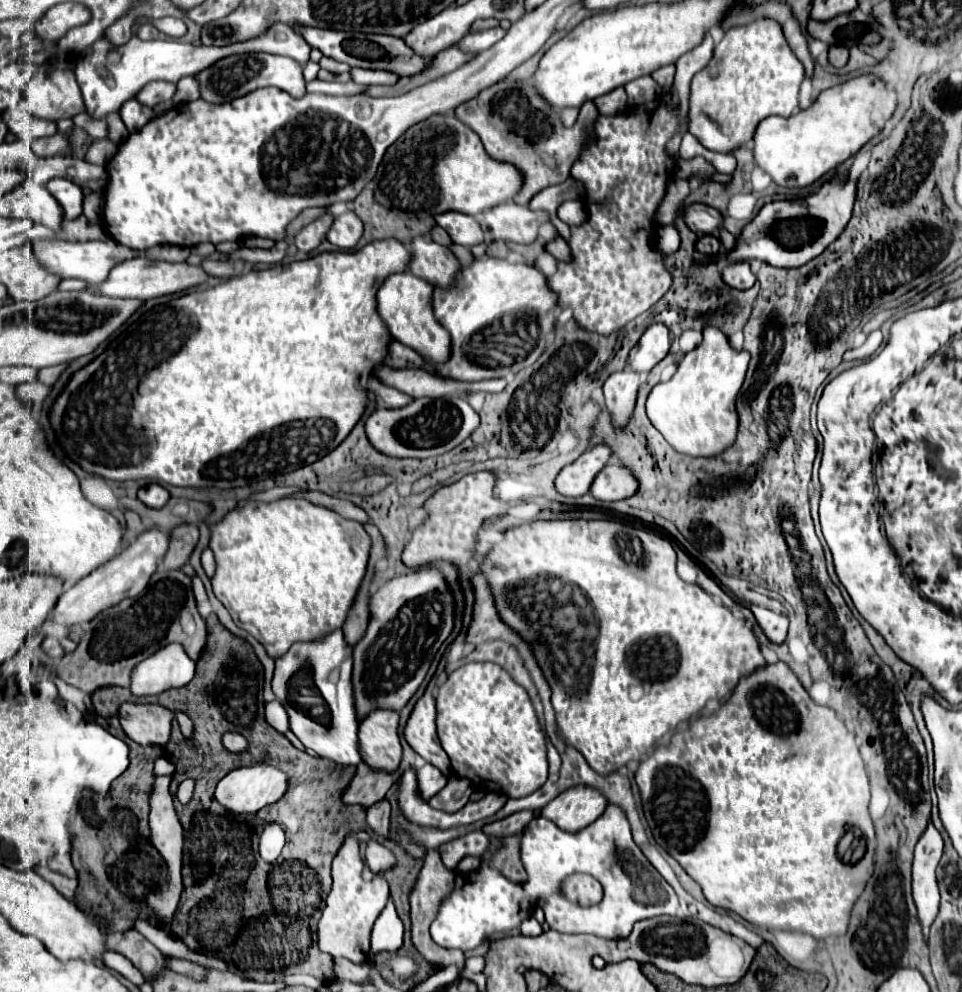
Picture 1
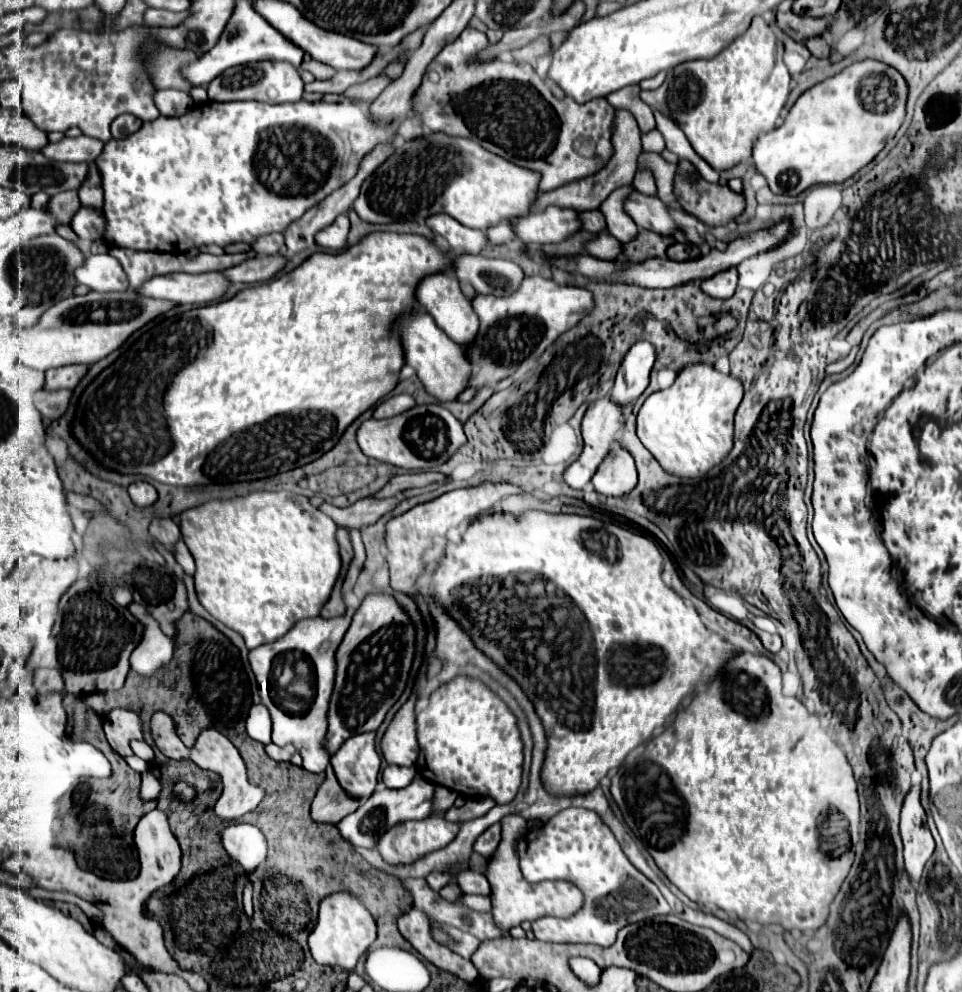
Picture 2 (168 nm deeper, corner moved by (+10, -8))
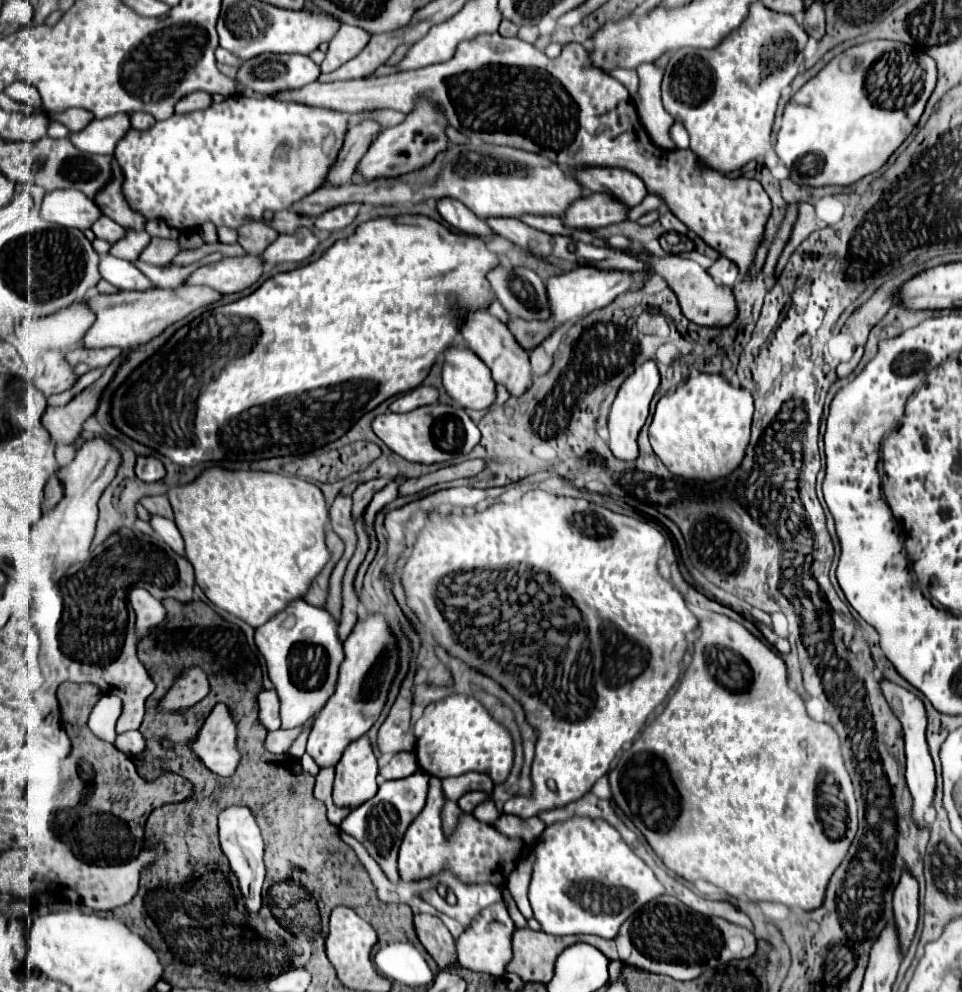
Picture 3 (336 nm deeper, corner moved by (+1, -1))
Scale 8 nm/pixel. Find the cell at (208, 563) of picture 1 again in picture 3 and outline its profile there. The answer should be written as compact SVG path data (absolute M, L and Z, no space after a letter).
M151 517L151 527L155 529L155 533L159 533L179 555L187 557L185 555L185 543L183 543L183 537L175 525L175 521L169 521L165 517Z

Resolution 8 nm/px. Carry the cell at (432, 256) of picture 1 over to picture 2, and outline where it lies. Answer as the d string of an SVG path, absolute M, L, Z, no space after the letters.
M432 274L432 276L426 276L420 284L418 284L418 290L416 290L416 298L418 298L418 304L426 308L426 312L434 318L436 326L440 326L448 338L452 338L454 342L458 342L458 346L468 346L468 342L474 342L476 340L476 334L478 334L478 316L476 312L472 310L472 304L470 300L460 292L460 286L458 286L458 280L456 276L450 276L450 274Z

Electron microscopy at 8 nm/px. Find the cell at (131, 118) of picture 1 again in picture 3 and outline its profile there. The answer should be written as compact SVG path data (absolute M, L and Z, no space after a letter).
M135 111L135 113L129 113L129 121L131 121L131 127L133 129L145 129L145 127L153 127L155 117L151 113Z

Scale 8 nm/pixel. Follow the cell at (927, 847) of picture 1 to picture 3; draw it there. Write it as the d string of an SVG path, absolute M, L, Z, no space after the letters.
M881 681L881 689L883 695L891 707L891 711L899 717L901 725L903 725L903 733L905 733L905 755L907 755L907 787L911 791L913 797L913 823L917 825L917 829L927 829L929 831L929 823L925 821L925 811L931 807L933 803L933 795L935 795L935 771L933 771L933 761L929 755L929 747L925 741L925 725L927 725L927 717L925 717L925 707L921 703L921 699L889 681Z

